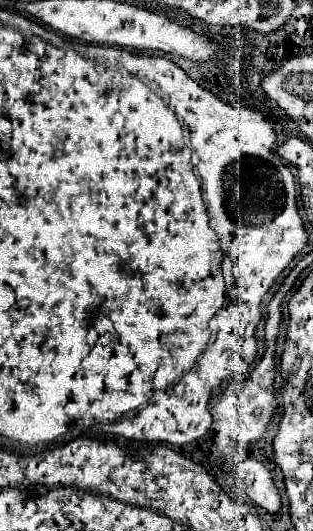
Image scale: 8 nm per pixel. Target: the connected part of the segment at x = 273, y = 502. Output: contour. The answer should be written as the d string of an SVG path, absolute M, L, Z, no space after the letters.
M247 459L239 463L237 467L239 483L245 487L247 495L263 509L267 509L271 515L279 515L281 509L281 497L277 487L273 485L273 477L269 469L259 463L257 459Z

